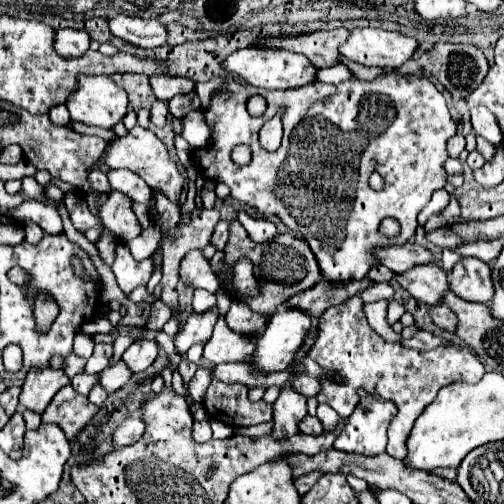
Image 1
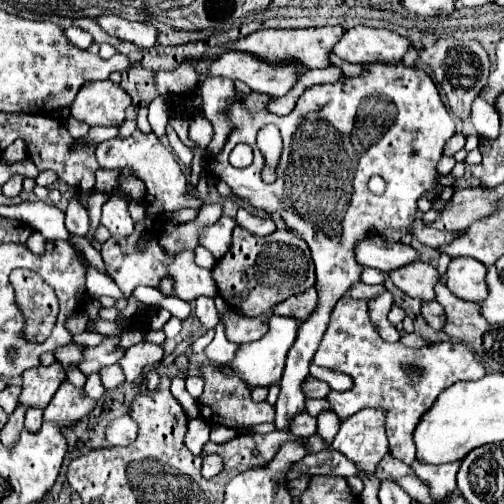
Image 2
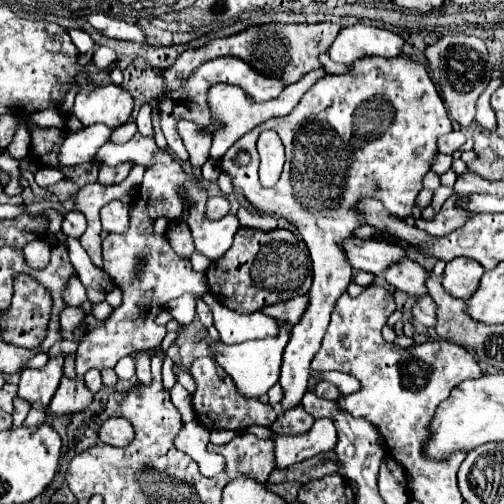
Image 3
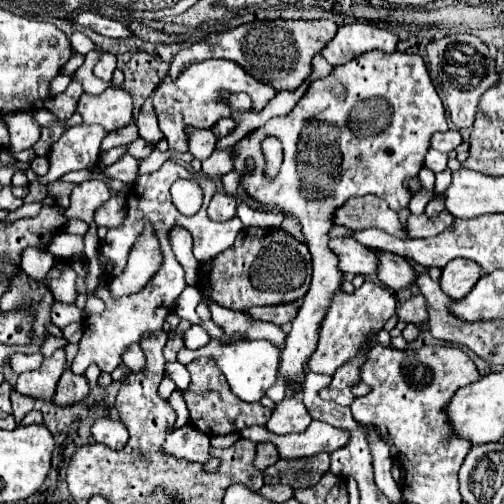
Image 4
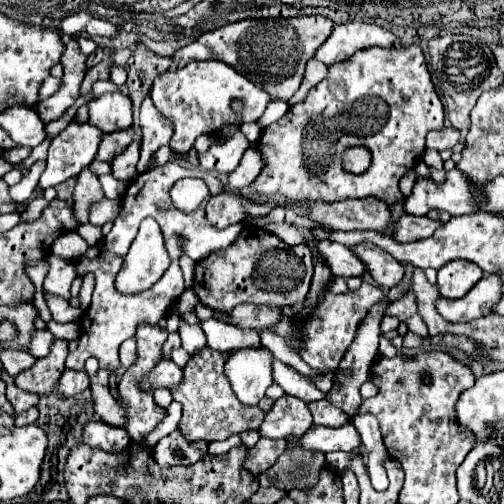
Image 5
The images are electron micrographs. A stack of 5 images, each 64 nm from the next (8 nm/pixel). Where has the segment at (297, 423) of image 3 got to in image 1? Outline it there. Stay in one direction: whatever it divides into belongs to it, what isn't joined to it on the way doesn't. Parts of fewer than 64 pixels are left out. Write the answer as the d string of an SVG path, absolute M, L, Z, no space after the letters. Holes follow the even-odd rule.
M304 416L304 420L300 420L300 434L312 434L312 436L318 436L322 434L322 424L316 416Z

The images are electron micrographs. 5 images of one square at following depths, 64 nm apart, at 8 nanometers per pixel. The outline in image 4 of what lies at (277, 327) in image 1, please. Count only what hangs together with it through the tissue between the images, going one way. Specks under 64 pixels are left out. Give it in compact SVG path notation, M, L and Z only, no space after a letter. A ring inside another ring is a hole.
M212 340L200 350L193 351L183 347L177 354L177 361L187 365L193 359L200 358L200 356L214 358L218 362L220 370L224 372L232 392L244 402L258 402L266 394L266 390L276 382L278 364L280 364L280 354L278 352L280 350L274 344L270 344L268 340L242 340L242 342L228 344L228 346L222 346L220 342Z

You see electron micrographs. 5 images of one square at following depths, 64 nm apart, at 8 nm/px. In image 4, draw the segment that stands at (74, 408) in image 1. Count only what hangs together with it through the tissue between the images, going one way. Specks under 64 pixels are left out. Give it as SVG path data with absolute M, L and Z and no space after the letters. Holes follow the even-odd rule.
M66 370L58 382L56 388L56 396L54 396L54 404L58 406L70 406L74 402L80 402L88 396L90 388L88 388L88 380L84 376L76 376L74 372Z

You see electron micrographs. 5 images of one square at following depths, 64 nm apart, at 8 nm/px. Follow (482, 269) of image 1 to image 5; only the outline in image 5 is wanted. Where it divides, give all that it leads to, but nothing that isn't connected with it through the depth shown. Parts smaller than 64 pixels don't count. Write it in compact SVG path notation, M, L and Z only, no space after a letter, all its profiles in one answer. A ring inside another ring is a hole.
M468 260L448 262L438 270L438 288L444 298L460 298L482 278L480 268Z

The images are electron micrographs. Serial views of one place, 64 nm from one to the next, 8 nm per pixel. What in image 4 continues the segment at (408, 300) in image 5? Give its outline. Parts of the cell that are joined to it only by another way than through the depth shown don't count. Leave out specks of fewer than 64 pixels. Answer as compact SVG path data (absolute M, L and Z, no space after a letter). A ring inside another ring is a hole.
M414 292L414 296L410 300L406 300L404 304L396 306L396 316L402 322L426 322L428 320L428 312L426 312L426 302L424 296L420 296L418 292Z

